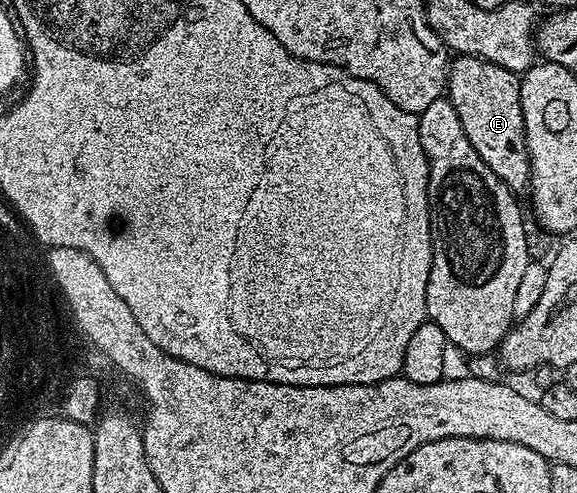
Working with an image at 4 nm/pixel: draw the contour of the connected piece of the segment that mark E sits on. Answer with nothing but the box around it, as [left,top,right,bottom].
[446,56,530,195]

